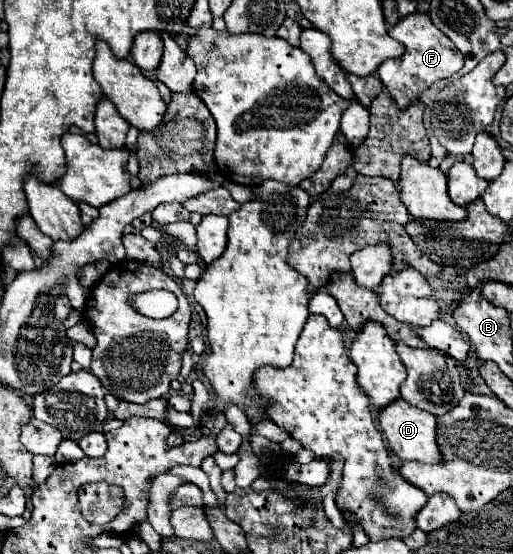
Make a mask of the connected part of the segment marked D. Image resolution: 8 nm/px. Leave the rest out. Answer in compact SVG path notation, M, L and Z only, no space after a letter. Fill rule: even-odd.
M403 399L393 401L379 411L381 429L389 441L389 447L401 461L419 461L419 463L441 463L441 451L437 445L437 421L433 415L419 411Z

